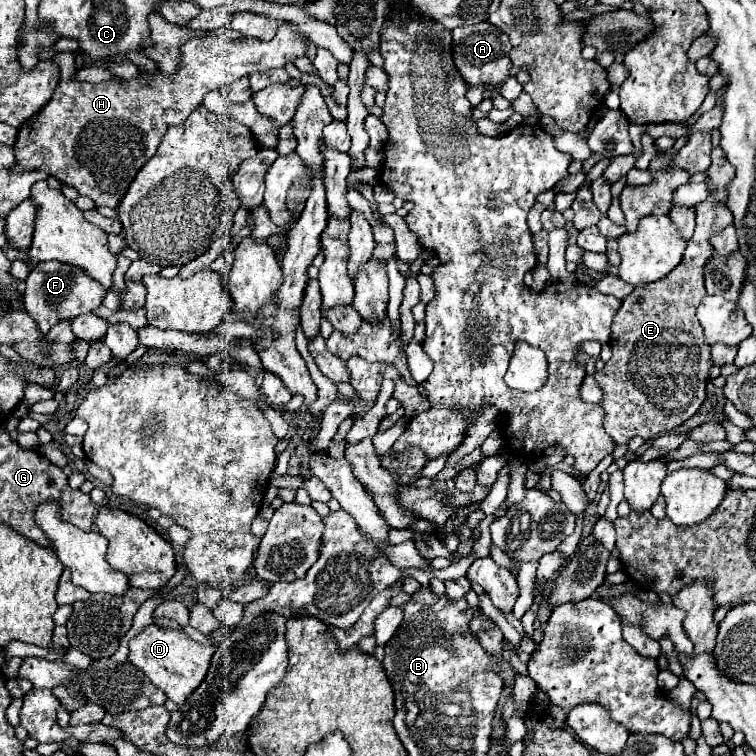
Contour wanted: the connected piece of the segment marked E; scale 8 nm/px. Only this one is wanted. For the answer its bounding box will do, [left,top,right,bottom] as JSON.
[594,194,732,446]

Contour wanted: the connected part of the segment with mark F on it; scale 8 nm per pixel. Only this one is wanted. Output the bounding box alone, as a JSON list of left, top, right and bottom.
[24,262,110,334]

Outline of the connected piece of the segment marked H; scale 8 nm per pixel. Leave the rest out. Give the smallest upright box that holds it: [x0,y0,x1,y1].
[8,22,310,208]

